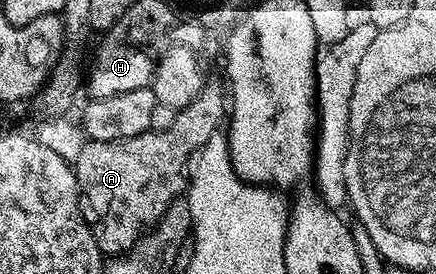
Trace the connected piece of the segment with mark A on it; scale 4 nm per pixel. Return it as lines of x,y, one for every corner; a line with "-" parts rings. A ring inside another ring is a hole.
203,83
198,96
193,98
189,105
181,109
175,115
172,126
168,130
148,131
144,134
136,134
136,138
124,138
116,142
100,142
87,139
86,145
80,150
80,158
72,161
72,167
78,179
79,193
84,197
85,203
94,208
106,220
96,224
94,237
98,243
103,257
113,258
129,252
131,246
139,240
144,233
153,228
162,215
170,208
170,203
179,199
188,187
186,163
189,156
212,134
219,131
221,122
228,112
228,92
225,87
218,84

